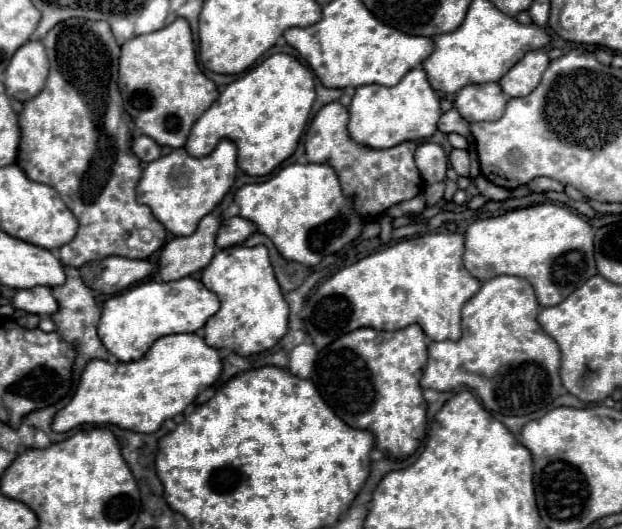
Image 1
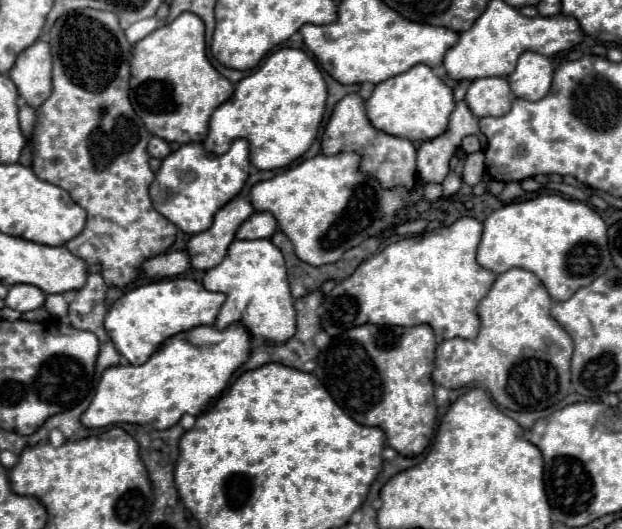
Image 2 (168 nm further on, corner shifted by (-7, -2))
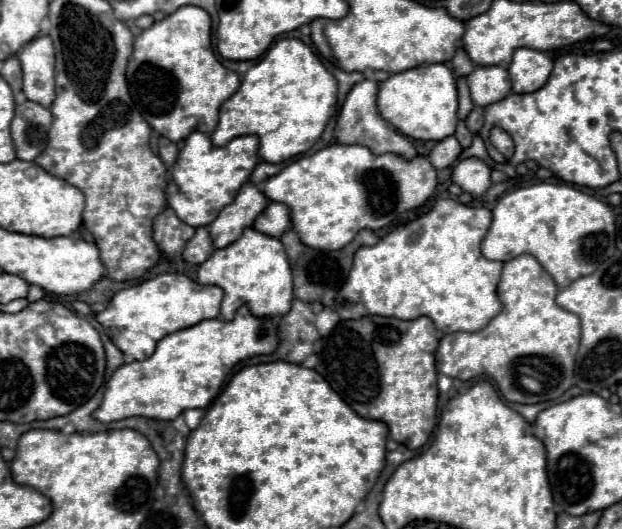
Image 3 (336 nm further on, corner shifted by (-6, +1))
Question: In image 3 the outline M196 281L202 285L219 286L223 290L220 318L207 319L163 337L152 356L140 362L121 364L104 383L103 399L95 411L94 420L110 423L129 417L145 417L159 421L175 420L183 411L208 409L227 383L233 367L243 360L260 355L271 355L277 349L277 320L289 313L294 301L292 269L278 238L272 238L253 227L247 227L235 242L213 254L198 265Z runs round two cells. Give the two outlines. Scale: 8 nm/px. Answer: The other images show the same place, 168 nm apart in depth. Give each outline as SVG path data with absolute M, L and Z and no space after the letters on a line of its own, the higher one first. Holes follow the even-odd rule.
M247 227L235 242L213 254L198 265L196 281L202 285L219 286L223 290L220 318L229 322L241 306L249 307L257 318L279 320L289 313L294 301L292 269L284 248L278 238L272 238L253 227Z
M241 306L235 313L233 320L226 322L221 318L207 319L183 328L173 334L163 337L152 356L140 362L121 364L113 376L104 383L103 399L95 411L94 420L110 423L129 417L145 417L159 421L175 420L183 411L190 409L208 409L208 406L220 394L227 383L233 367L243 360L260 355L271 355L277 349L277 320L272 318L257 318L251 314L249 307Z

